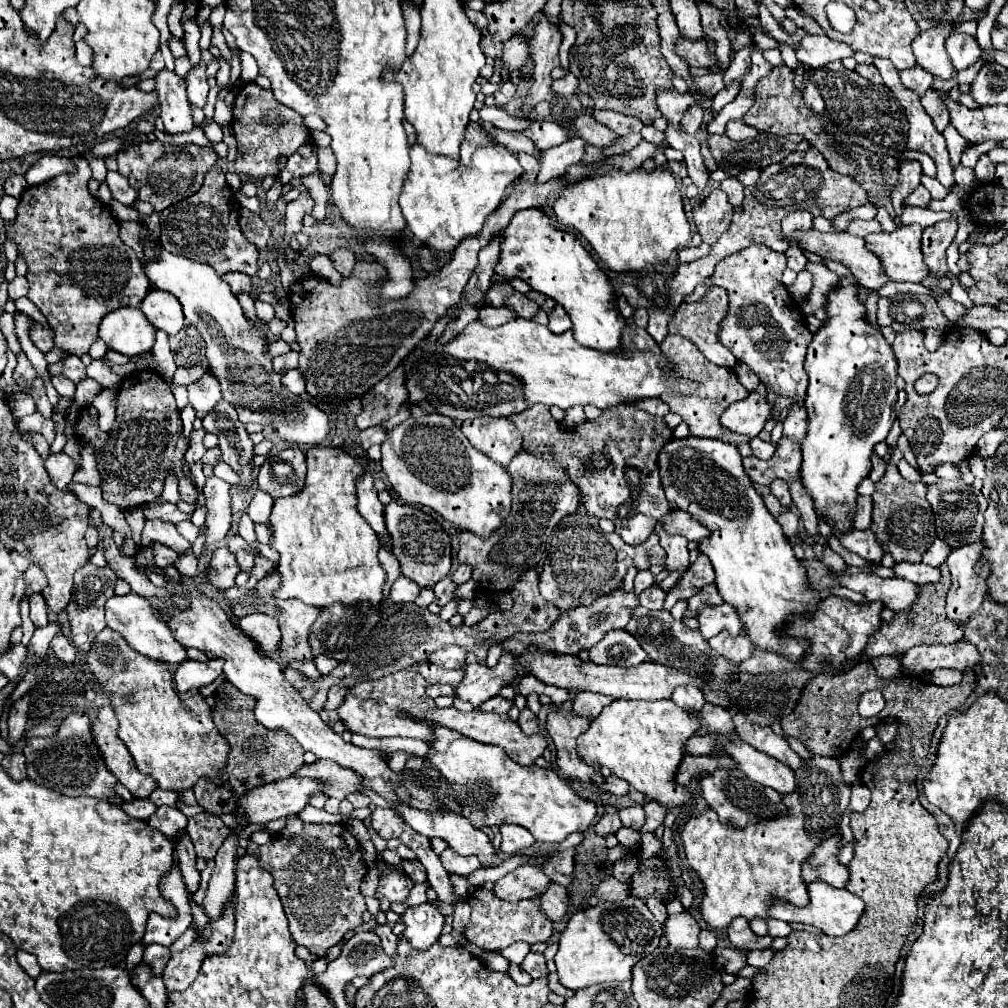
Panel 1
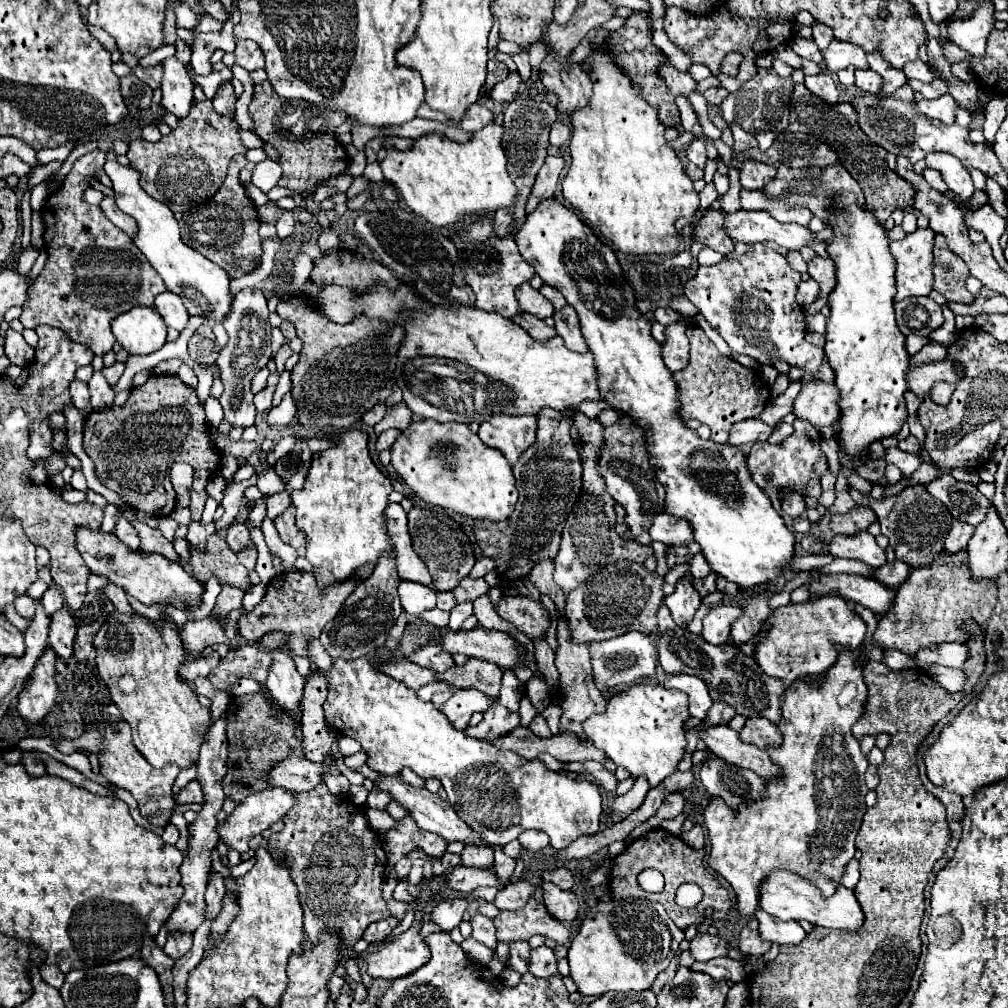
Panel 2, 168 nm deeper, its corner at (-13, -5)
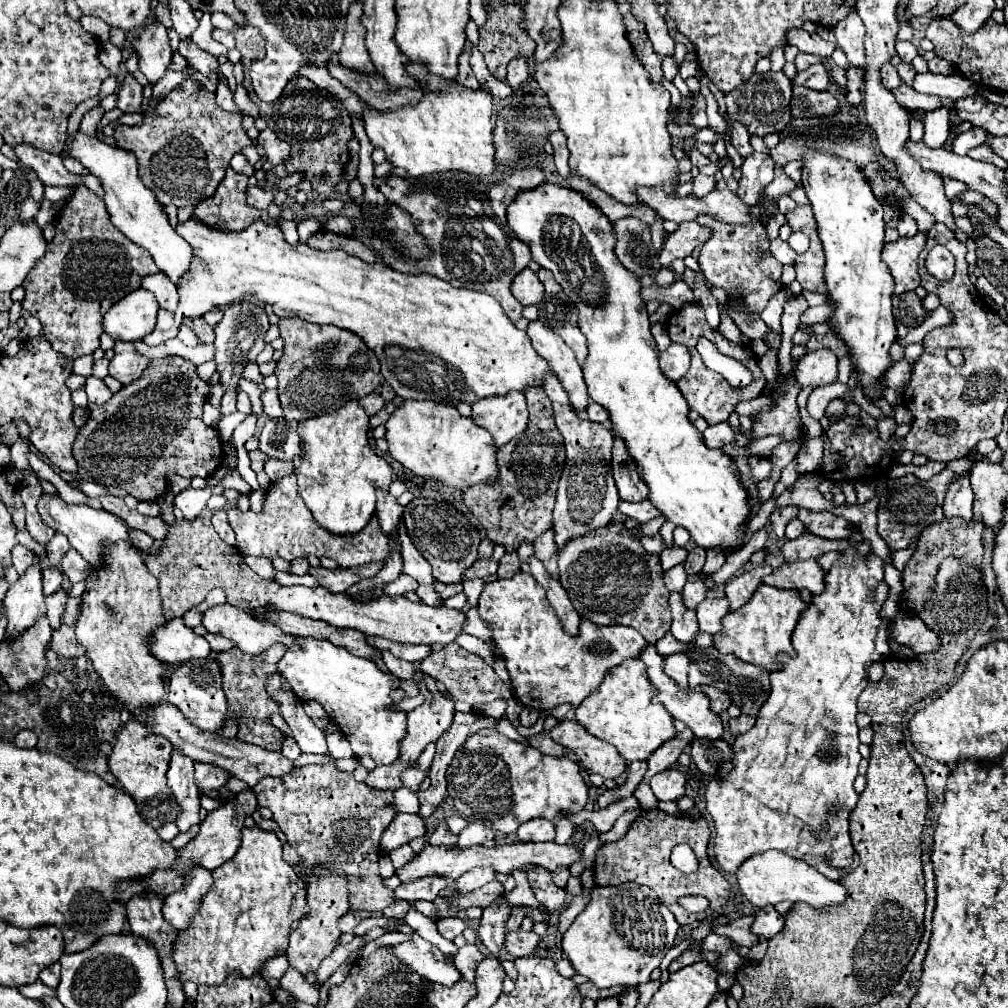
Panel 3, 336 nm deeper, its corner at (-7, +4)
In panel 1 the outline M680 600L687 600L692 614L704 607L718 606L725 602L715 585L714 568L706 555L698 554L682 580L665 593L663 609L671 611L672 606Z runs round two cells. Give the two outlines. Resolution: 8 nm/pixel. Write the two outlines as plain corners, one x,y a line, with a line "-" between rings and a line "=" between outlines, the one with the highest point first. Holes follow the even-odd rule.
698,554
695,563
691,563
688,571
678,583
665,593
663,609
671,611
672,606
680,600
687,600
698,594
702,587
715,583
715,572
710,559
=
710,583
702,587
702,590
698,591
698,594
687,599
689,611
695,614
697,611
701,611
707,606
718,606
725,601
722,600
721,595
718,592
717,585

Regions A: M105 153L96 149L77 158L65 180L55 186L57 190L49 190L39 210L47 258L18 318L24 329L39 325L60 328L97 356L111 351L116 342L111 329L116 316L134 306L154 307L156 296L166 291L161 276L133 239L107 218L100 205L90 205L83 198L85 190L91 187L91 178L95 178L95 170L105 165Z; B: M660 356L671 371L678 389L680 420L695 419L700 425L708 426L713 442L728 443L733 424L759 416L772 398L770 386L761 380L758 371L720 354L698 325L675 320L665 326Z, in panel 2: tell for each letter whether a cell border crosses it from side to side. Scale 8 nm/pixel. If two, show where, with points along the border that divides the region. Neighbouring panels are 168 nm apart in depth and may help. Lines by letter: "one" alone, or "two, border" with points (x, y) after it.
A: one
B: two, border (688, 324), (685, 329), (689, 344), (687, 362), (681, 369), (672, 373)

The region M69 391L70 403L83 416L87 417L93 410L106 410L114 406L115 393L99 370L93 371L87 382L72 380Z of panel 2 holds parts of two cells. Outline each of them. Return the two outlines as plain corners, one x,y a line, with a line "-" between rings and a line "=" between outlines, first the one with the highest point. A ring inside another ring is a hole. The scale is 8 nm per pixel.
99,370
93,371
91,379
86,383
90,393
90,402
94,410
106,410
114,406
115,393
102,372
=
79,379
72,380
70,384
70,403
83,416
88,416
93,412
94,408
90,402
90,393
86,382
81,382

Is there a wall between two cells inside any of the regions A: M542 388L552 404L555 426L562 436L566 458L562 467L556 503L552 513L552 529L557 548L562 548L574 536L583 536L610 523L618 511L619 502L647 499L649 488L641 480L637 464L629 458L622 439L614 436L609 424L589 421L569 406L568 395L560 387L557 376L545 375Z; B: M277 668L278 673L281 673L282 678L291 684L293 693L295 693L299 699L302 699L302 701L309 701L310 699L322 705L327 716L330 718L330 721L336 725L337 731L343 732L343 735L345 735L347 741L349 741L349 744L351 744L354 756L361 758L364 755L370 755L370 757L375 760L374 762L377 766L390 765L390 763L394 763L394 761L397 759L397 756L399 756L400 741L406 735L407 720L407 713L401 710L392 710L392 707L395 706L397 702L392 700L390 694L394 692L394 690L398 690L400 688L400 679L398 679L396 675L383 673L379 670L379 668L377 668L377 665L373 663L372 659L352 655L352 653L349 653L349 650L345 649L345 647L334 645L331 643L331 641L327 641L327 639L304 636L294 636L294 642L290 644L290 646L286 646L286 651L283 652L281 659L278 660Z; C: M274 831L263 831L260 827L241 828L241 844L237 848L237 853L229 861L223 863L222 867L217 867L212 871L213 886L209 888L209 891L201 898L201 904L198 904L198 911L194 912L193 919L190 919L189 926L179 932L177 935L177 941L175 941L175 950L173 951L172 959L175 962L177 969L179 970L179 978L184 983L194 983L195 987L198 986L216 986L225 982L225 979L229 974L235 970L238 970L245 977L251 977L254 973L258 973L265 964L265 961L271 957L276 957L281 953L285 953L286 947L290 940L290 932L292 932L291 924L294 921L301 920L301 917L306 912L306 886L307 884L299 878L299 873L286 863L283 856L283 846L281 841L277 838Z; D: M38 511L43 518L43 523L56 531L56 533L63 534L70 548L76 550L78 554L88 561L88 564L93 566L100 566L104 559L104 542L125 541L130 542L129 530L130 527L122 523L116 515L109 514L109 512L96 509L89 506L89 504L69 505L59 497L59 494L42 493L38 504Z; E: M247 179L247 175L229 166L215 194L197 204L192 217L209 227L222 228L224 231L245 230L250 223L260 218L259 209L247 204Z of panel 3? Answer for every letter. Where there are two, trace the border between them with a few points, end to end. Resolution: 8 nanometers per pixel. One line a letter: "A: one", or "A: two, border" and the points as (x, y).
A: two, border (614, 436), (610, 467), (618, 495), (622, 499)
B: one
C: one
D: one
E: one

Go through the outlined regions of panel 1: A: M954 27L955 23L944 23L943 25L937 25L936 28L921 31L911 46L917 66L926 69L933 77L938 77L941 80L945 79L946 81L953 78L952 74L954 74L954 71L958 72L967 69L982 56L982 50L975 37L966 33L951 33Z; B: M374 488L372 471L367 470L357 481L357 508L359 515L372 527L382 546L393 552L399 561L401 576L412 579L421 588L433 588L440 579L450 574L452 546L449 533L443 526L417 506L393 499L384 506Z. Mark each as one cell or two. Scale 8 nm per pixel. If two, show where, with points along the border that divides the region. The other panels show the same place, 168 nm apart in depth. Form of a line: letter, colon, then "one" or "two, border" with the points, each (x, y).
A: two, border (950, 32), (945, 39), (944, 48), (955, 70)
B: two, border (385, 506), (383, 512), (384, 524), (393, 551)

